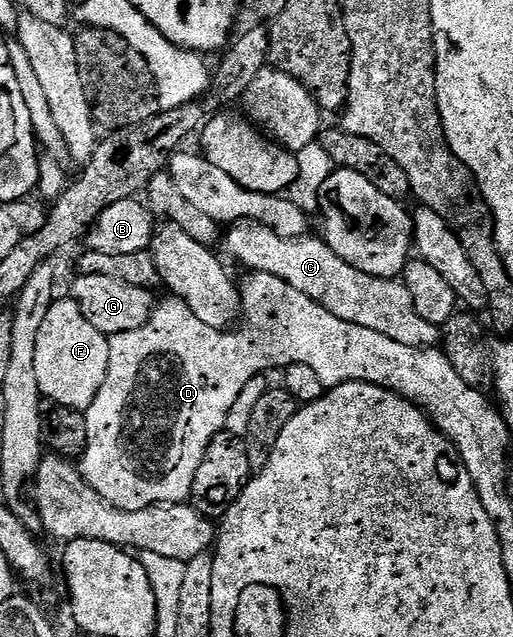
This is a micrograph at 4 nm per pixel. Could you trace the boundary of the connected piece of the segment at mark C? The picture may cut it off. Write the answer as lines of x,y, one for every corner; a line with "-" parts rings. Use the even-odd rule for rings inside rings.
238,221
228,226
229,234
225,237
226,258
234,257
241,265
246,265
246,270
275,275
286,281
295,291
303,291
315,303
319,303
335,319
343,319
347,323
355,323
359,327
367,327
367,331
379,331
379,335
387,335
387,339
395,339
395,343
403,343
403,347
419,347
432,349
440,342
441,331
435,323
427,323
411,303
411,295
405,285
397,279
367,275
331,251
331,247
320,236
312,237
281,237
273,229
258,224
257,221

